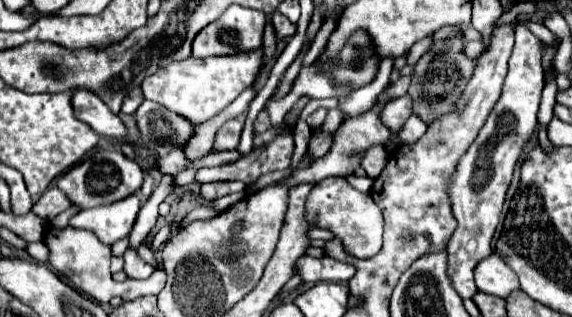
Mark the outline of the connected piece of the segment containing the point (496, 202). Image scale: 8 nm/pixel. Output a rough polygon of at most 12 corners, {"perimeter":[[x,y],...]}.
{"perimeter":[[516,21],[502,97],[448,187],[448,275],[474,297],[544,87],[542,43]]}

